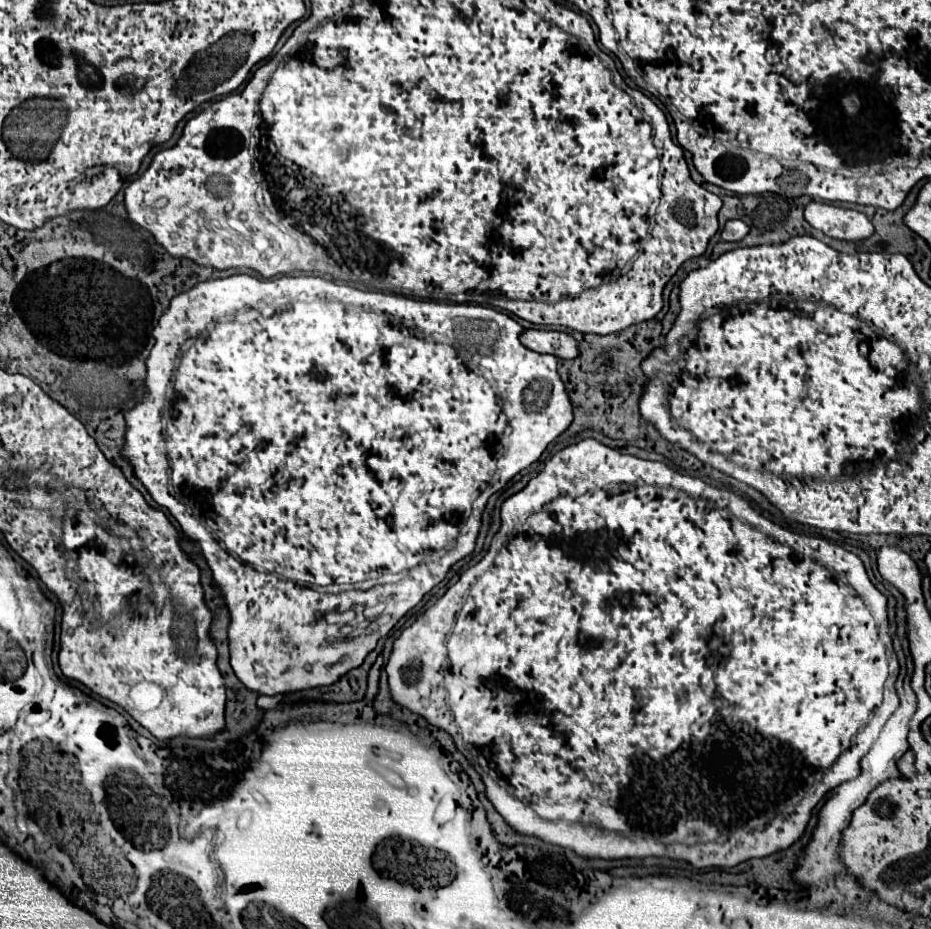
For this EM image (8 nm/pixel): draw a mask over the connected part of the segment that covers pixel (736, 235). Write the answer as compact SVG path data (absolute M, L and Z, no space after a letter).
M729 220L721 232L721 240L725 242L739 242L749 232L749 226L741 220Z

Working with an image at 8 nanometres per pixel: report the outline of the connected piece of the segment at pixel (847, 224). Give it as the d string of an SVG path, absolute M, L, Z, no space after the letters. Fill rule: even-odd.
M809 202L805 206L805 220L811 228L821 230L825 236L845 242L861 242L875 230L863 212L845 210L825 202Z

